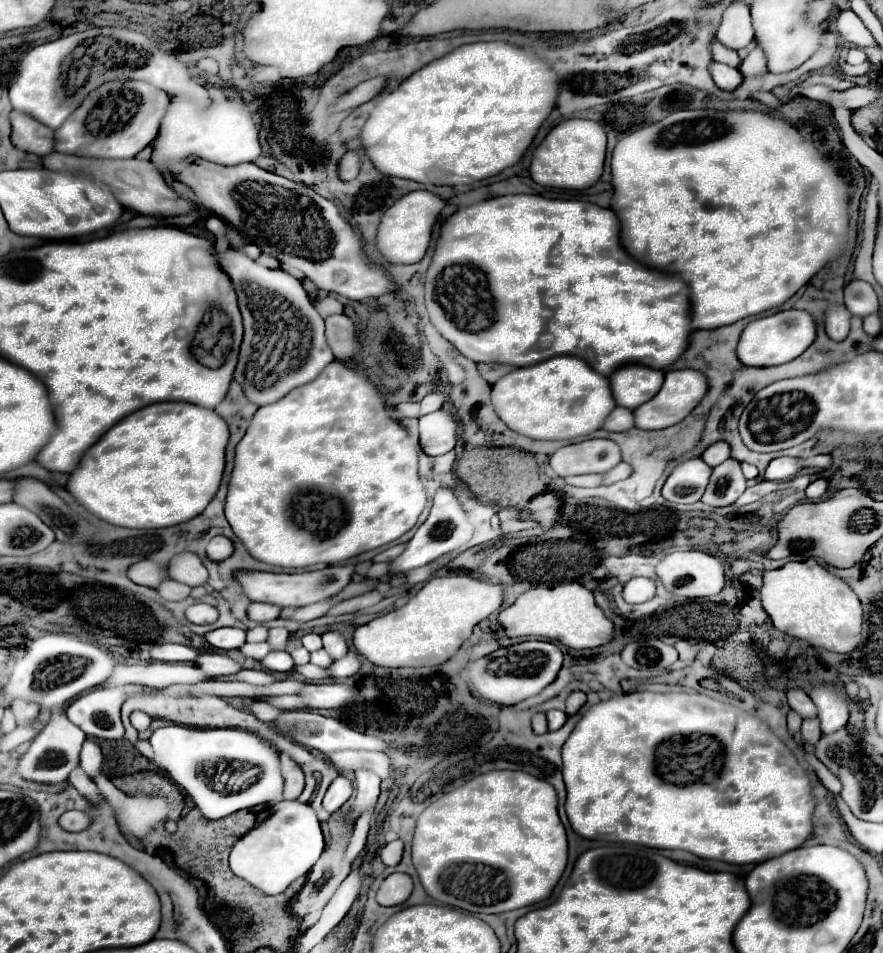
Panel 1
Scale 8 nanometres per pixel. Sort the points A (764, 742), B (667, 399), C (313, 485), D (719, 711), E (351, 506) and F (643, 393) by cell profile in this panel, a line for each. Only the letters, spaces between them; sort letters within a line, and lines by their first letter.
A D
B
C E
F

